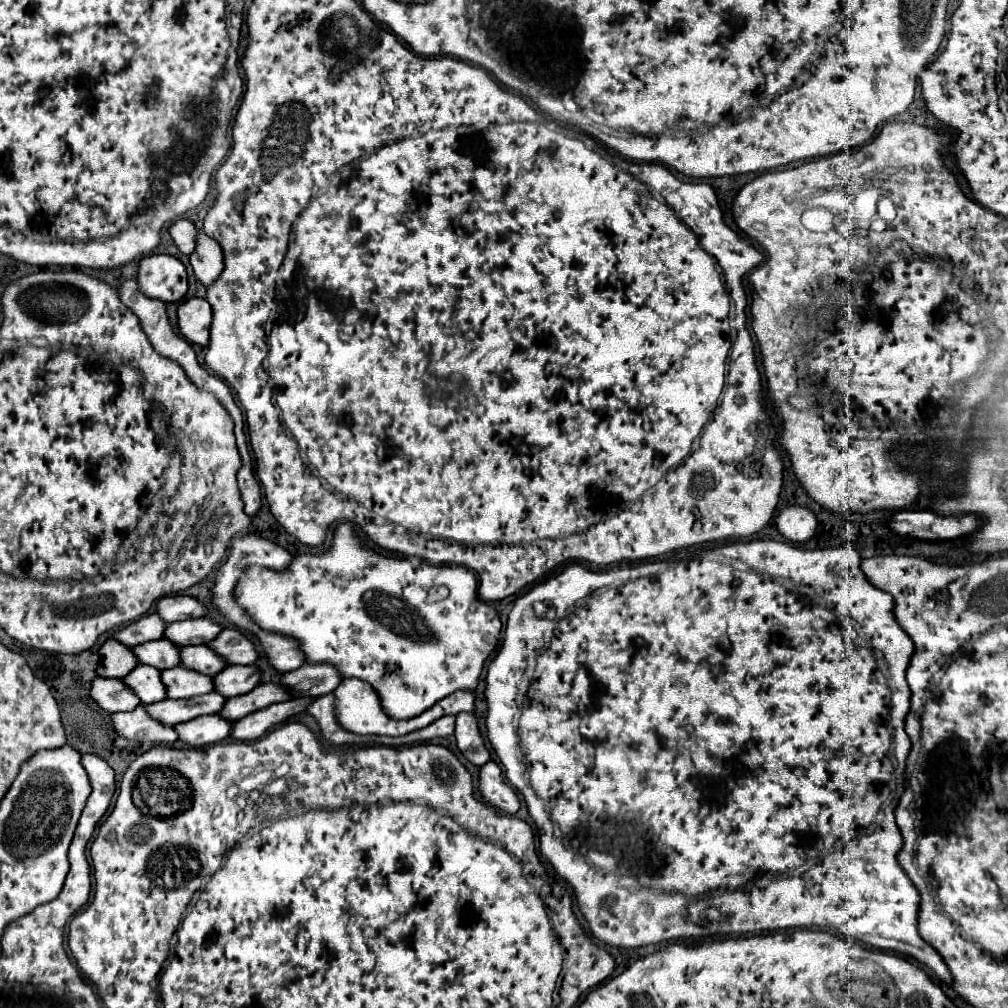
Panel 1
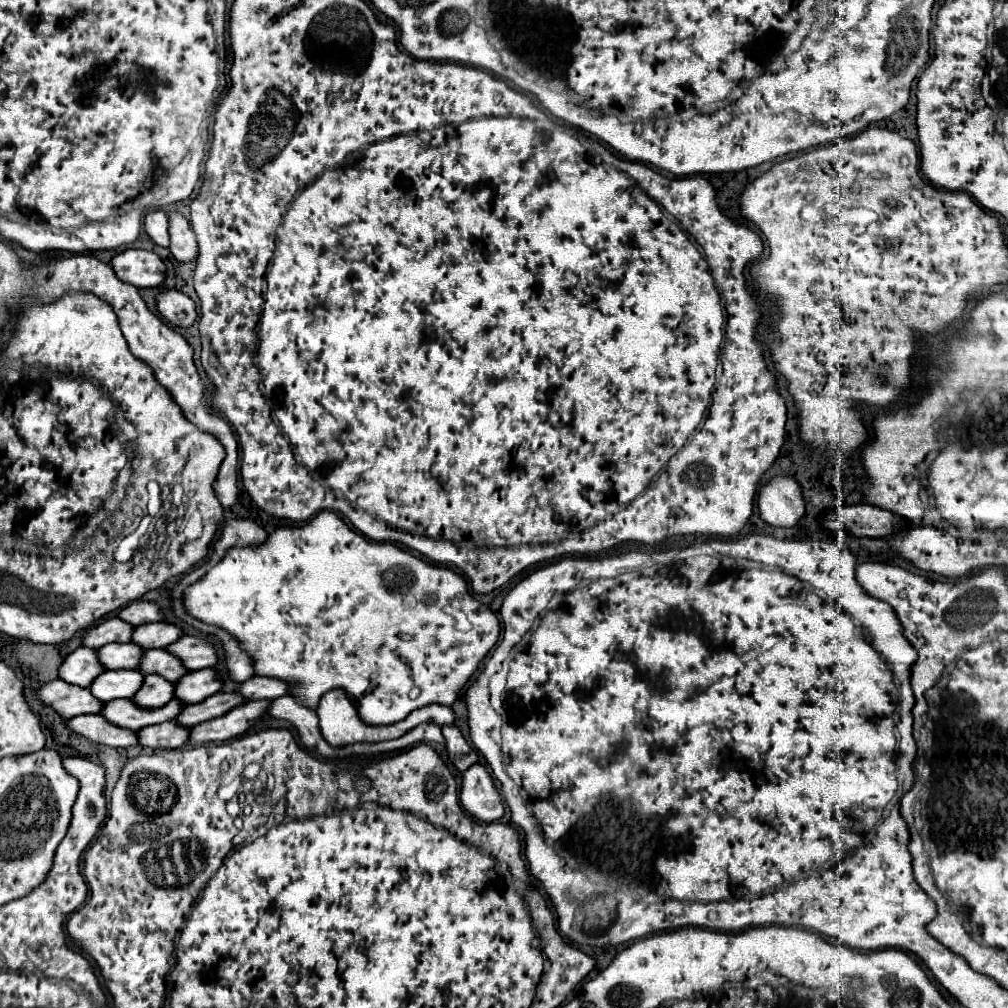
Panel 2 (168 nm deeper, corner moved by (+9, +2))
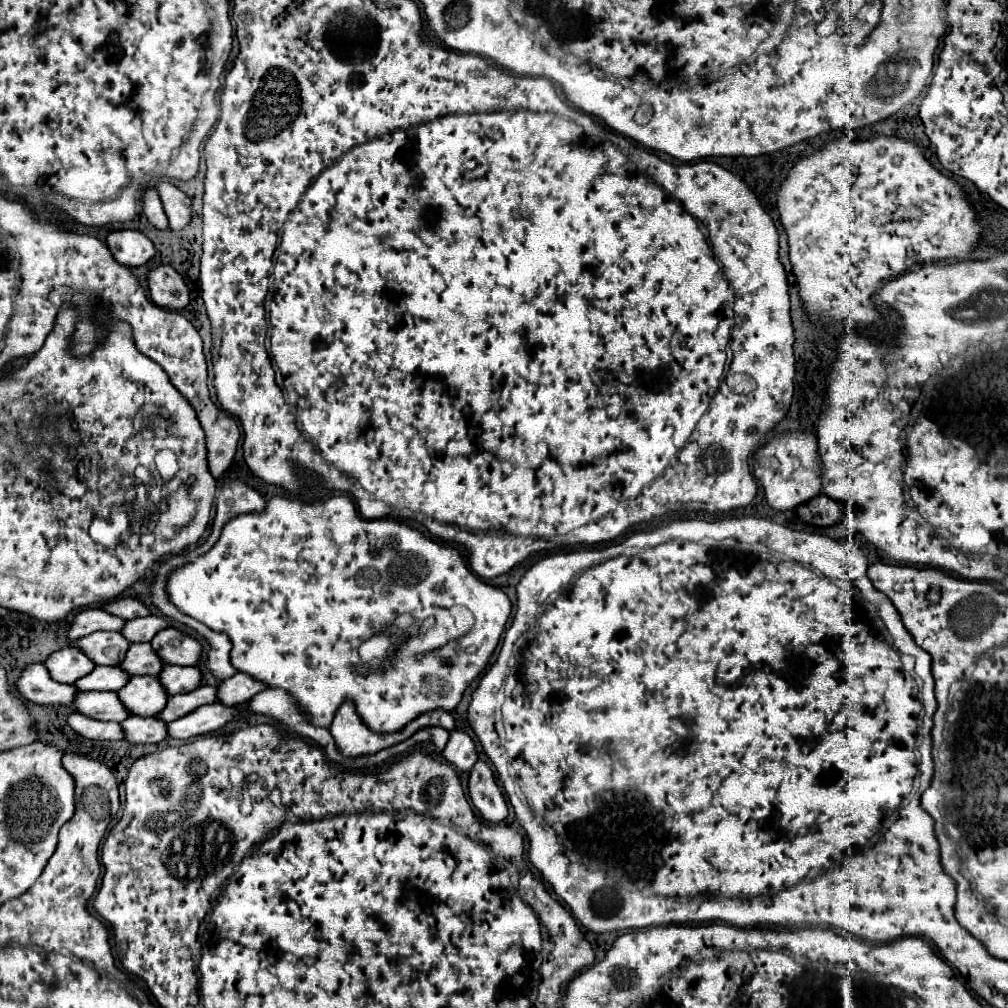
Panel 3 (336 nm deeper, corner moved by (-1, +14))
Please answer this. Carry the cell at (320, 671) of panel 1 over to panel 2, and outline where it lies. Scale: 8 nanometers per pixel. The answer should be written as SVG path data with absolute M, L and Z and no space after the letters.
M250 677L248 681L240 683L236 693L242 695L246 701L256 701L256 699L268 699L274 701L282 695L286 695L288 685L278 679L268 679L268 677Z

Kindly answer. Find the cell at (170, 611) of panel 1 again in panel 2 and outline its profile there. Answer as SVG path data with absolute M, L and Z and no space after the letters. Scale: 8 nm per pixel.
M134 601L128 607L124 607L118 617L122 621L128 621L132 627L144 625L144 623L154 623L154 621L162 621L162 613L158 609L156 603L150 601Z

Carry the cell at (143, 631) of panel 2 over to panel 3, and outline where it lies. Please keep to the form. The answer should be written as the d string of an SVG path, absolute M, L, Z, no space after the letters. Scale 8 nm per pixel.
M148 615L148 617L138 617L132 621L126 621L122 635L130 641L130 643L140 643L140 641L152 641L154 635L160 629L170 627L168 621L164 617L158 615Z

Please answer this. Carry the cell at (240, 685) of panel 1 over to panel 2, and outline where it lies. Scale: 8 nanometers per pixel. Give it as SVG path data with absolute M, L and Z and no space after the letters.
M212 669L190 671L186 673L186 677L178 679L178 683L174 683L174 697L182 701L182 705L200 703L204 701L204 697L218 693L220 687L222 687L222 679L218 677L216 671Z

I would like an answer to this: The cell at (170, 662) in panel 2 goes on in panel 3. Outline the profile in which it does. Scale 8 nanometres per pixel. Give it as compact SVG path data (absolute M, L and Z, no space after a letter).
M136 643L130 645L120 667L126 669L130 675L156 675L164 669L164 661L150 643Z

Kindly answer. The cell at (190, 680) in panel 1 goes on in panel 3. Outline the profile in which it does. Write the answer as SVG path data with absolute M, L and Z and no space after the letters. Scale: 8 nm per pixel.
M134 675L128 685L118 691L120 701L130 709L132 715L150 717L158 715L168 703L168 691L156 675Z

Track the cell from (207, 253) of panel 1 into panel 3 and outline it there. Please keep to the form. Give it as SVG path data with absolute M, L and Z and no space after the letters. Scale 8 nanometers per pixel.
M160 181L156 185L156 189L160 193L164 211L168 215L170 229L172 231L180 231L186 225L190 225L190 219L192 219L192 203L190 203L190 197L184 191L180 191L176 185L168 183L168 181Z

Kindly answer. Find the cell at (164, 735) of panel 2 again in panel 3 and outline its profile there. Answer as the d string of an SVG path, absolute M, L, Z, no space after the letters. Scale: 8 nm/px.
M128 717L124 723L126 741L130 743L160 743L168 737L168 725L158 717Z

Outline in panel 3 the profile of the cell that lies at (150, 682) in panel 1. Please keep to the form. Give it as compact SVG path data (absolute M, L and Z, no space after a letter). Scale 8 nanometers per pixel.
M96 667L90 675L76 681L80 691L118 691L130 681L130 673L122 667Z

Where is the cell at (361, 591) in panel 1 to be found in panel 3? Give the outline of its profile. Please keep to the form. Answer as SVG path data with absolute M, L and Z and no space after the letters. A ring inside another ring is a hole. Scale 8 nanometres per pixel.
M332 495L332 497L324 497L320 501L312 501L312 503L304 503L300 499L294 499L294 497L274 497L268 501L266 509L262 513L248 513L248 515L240 515L240 517L234 517L232 521L228 521L222 529L222 535L218 539L218 543L212 547L212 551L208 551L204 557L198 557L196 561L172 571L170 579L168 579L168 595L172 599L172 603L182 611L182 613L188 613L190 617L202 621L204 625L208 625L210 629L214 631L224 631L230 641L232 641L232 665L240 671L240 673L246 673L256 677L259 681L266 684L267 688L283 688L289 693L294 695L300 709L304 713L310 715L312 723L320 725L320 727L330 727L332 723L332 717L336 713L336 709L342 705L344 699L352 699L354 705L356 705L356 711L358 715L366 721L366 725L378 733L392 733L392 731L400 731L408 721L416 719L420 713L424 711L430 711L430 709L448 709L452 711L460 699L462 699L462 693L466 691L466 687L486 669L498 641L500 641L500 635L504 633L504 627L506 627L506 621L510 617L510 611L512 611L512 605L510 605L510 599L496 587L484 583L482 579L478 579L468 565L464 565L464 559L462 555L454 549L454 547L448 547L444 543L438 543L430 537L424 537L418 529L406 525L406 523L400 523L400 521L394 521L394 519L376 519L376 521L366 521L362 519L358 513L356 513L356 507L352 503L350 497L346 495ZM414 601L422 601L422 603L428 603L432 607L444 607L444 609L450 609L454 605L460 605L460 607L466 607L474 613L474 627L464 635L464 637L458 637L454 641L450 641L448 645L444 647L438 647L438 649L432 649L428 653L424 653L422 657L416 657L412 653L406 653L406 643L402 643L394 657L392 657L392 667L382 667L382 669L370 669L370 667L364 667L360 663L360 655L358 655L358 647L362 641L366 641L374 627L376 625L388 625L392 623L398 615L402 613L408 613L408 605L414 605Z

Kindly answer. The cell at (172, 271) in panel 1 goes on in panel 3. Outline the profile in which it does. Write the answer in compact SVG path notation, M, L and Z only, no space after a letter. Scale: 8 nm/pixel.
M114 231L106 239L108 249L120 265L140 267L146 265L154 255L154 243L140 231Z

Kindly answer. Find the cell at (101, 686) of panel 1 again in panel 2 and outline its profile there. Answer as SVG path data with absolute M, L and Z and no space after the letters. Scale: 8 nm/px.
M62 679L48 681L38 689L36 693L38 701L44 705L50 705L60 717L70 719L76 715L86 715L86 713L96 713L102 709L100 701L90 695L88 689L80 689L76 685L68 685Z

